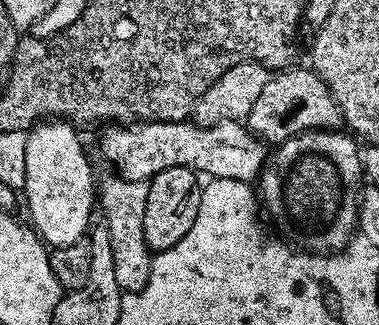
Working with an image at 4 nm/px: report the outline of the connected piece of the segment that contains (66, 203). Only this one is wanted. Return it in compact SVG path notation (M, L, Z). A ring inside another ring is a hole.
M42 120L26 133L27 170L25 172L25 189L23 202L29 205L29 218L32 229L50 247L60 248L82 241L90 229L89 217L95 214L95 178L89 167L89 158L81 147L81 138L73 130L74 127L65 120Z

